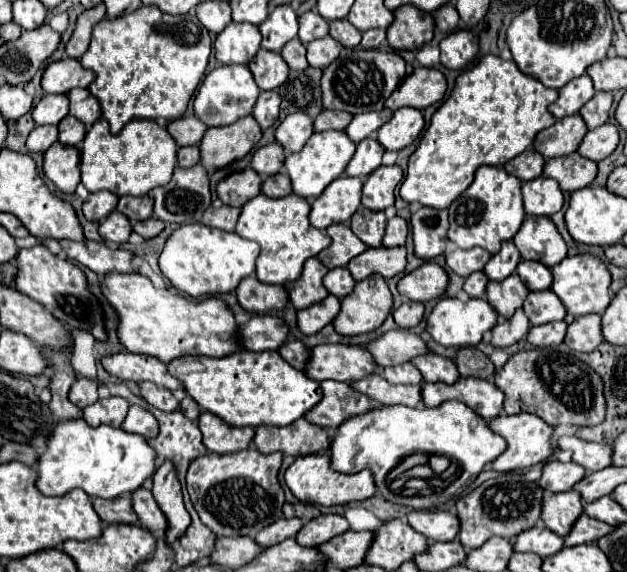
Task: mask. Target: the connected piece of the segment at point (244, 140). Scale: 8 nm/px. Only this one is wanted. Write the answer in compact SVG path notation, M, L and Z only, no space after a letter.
M252 116L222 128L208 128L200 142L200 164L212 174L236 160L242 160L262 138L262 130Z

